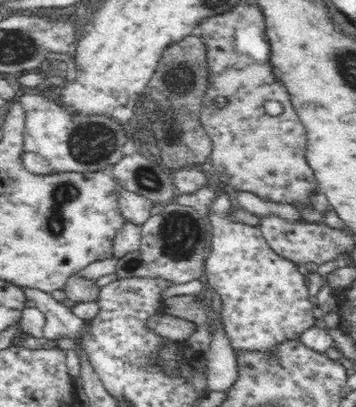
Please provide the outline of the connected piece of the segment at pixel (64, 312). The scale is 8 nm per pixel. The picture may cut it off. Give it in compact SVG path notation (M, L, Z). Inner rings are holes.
M29 287L23 288L23 291L27 299L35 301L36 307L45 314L45 338L53 341L67 338L86 343L89 321L77 318L70 307L61 304L51 293Z

